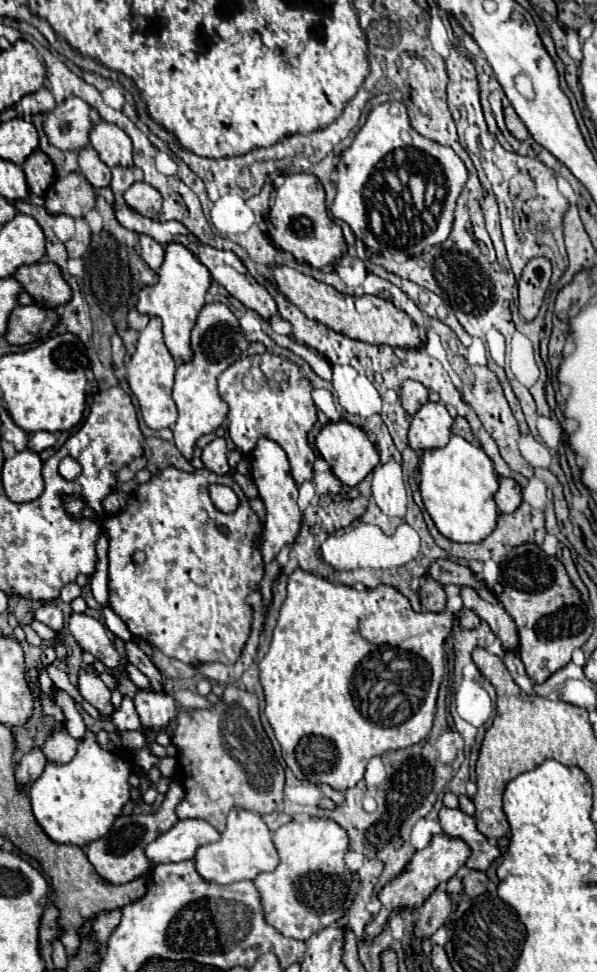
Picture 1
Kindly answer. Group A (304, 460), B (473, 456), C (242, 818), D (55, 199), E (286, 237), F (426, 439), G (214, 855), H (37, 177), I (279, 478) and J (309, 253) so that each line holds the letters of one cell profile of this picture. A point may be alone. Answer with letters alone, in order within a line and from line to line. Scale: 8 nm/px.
A
B
C G
D
E J
F
H
I

